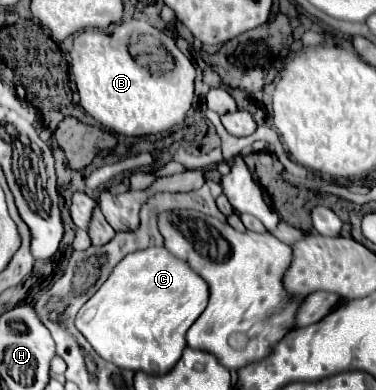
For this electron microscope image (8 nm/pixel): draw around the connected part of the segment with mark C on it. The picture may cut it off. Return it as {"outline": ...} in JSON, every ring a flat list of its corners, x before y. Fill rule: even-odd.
{"outline":[[165,247,135,251,121,259,101,289,81,307,75,325,93,349,117,367,167,373,187,347,185,335,209,301,207,283]]}

